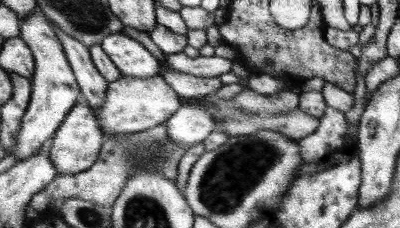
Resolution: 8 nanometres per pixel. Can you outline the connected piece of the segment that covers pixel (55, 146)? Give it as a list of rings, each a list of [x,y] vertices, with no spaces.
[[[76,104],[47,145],[57,175],[85,172],[86,169],[93,167],[98,161],[105,141],[102,130],[99,119],[91,108],[87,105]]]

